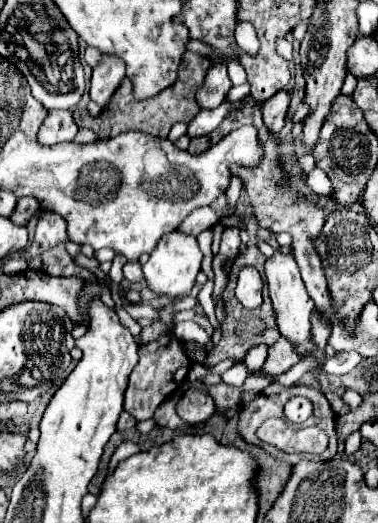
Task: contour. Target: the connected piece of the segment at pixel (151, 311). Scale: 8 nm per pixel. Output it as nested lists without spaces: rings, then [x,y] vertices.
[[[140,304],[137,306],[128,307],[128,312],[131,316],[138,320],[140,318],[148,318],[150,320],[158,320],[158,311],[150,305]]]

